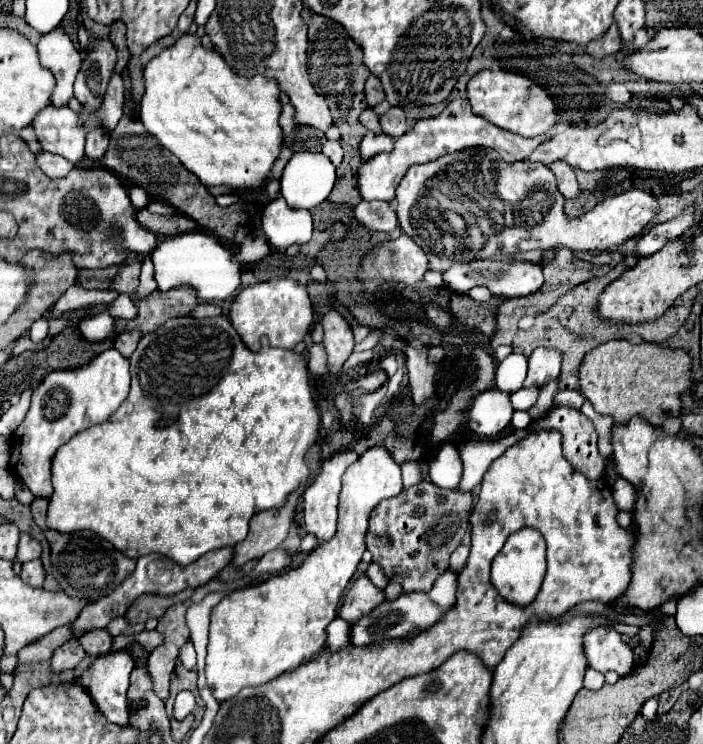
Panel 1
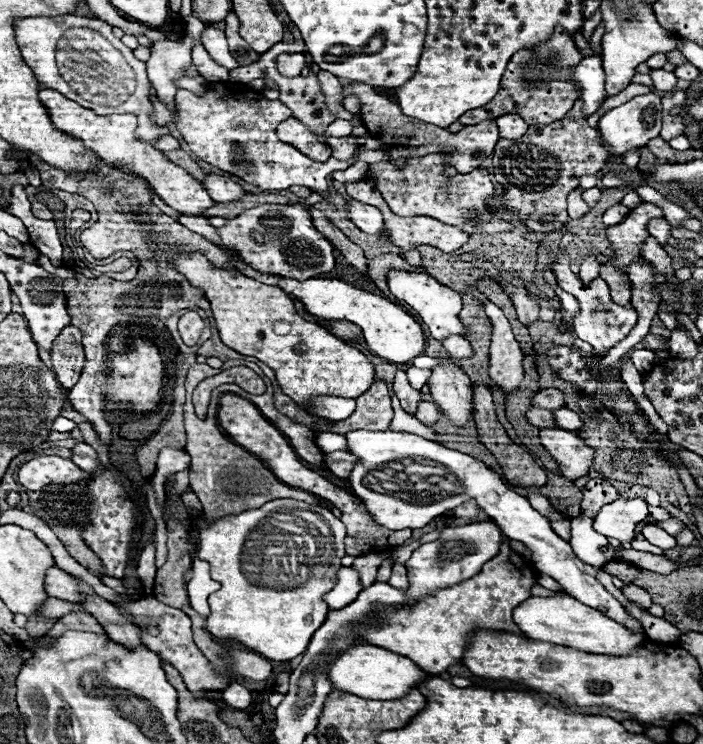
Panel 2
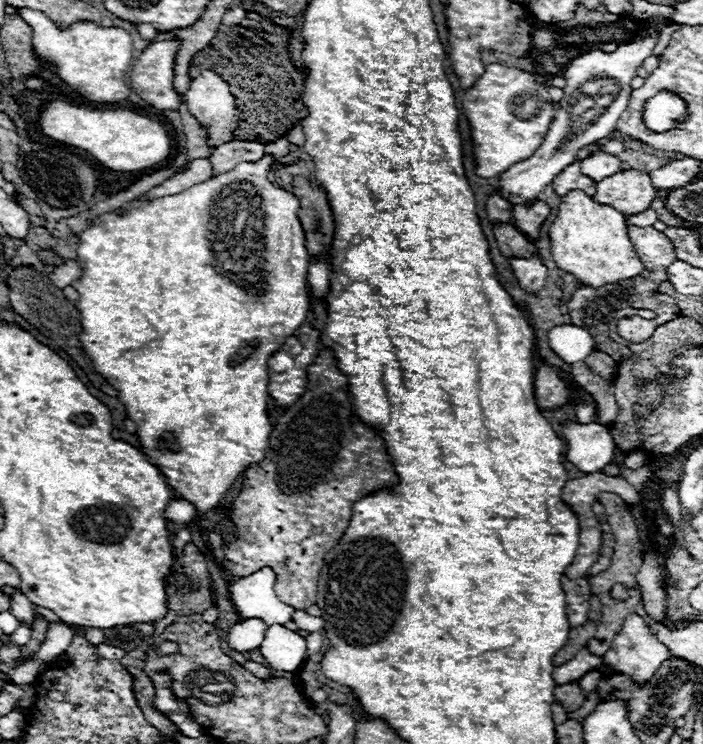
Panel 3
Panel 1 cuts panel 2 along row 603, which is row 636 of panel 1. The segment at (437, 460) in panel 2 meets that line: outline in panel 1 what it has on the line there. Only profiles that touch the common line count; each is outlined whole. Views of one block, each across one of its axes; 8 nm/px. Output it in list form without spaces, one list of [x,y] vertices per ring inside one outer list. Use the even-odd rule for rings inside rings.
[[[592,628],[582,636],[582,646],[588,666],[602,674],[614,670],[626,676],[634,668],[634,652],[620,640],[616,630]]]

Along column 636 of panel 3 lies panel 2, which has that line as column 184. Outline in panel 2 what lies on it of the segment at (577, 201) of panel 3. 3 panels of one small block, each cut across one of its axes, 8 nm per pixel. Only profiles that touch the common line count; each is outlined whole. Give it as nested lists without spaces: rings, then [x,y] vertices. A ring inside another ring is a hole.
[[[180,254],[172,258],[172,264],[192,286],[208,296],[222,342],[244,356],[266,362],[274,370],[284,394],[296,404],[306,404],[312,396],[358,398],[374,382],[374,364],[360,350],[332,336],[322,326],[300,318],[290,296],[278,286],[266,286],[238,270],[218,270],[202,254]],[[276,320],[288,320],[292,330],[285,335],[277,334],[273,329]]]

